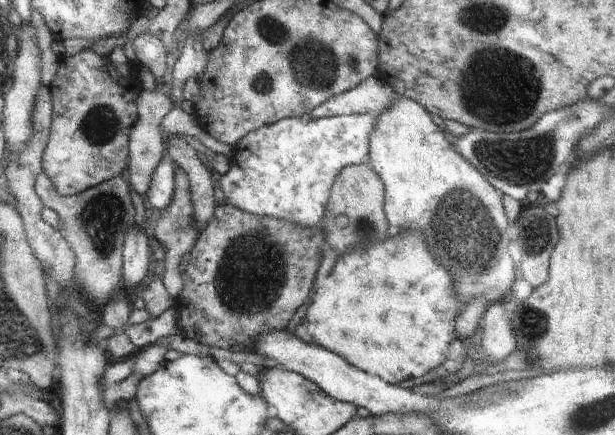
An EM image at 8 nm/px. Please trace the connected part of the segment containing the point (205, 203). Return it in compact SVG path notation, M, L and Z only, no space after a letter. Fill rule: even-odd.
M177 137L169 138L166 145L167 153L188 173L190 179L191 201L194 209L194 217L191 222L200 231L209 223L217 203L215 201L215 190L213 188L213 171L193 147L184 139Z

